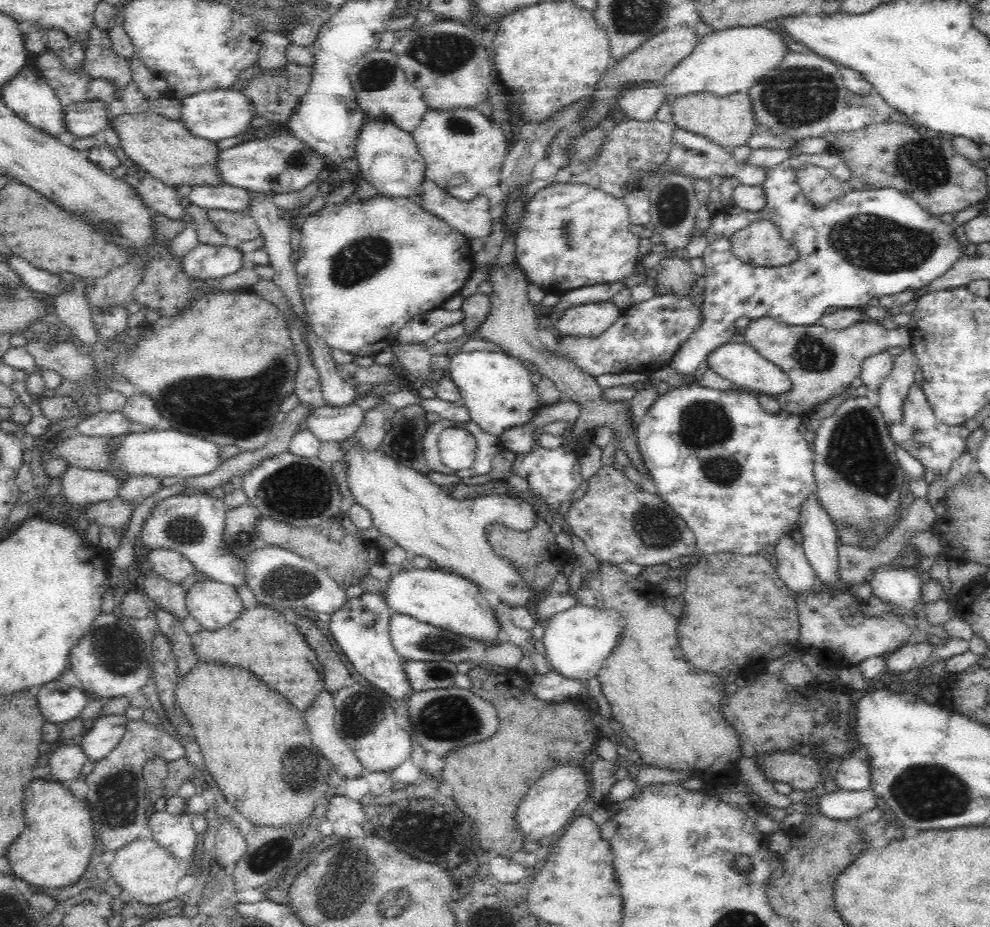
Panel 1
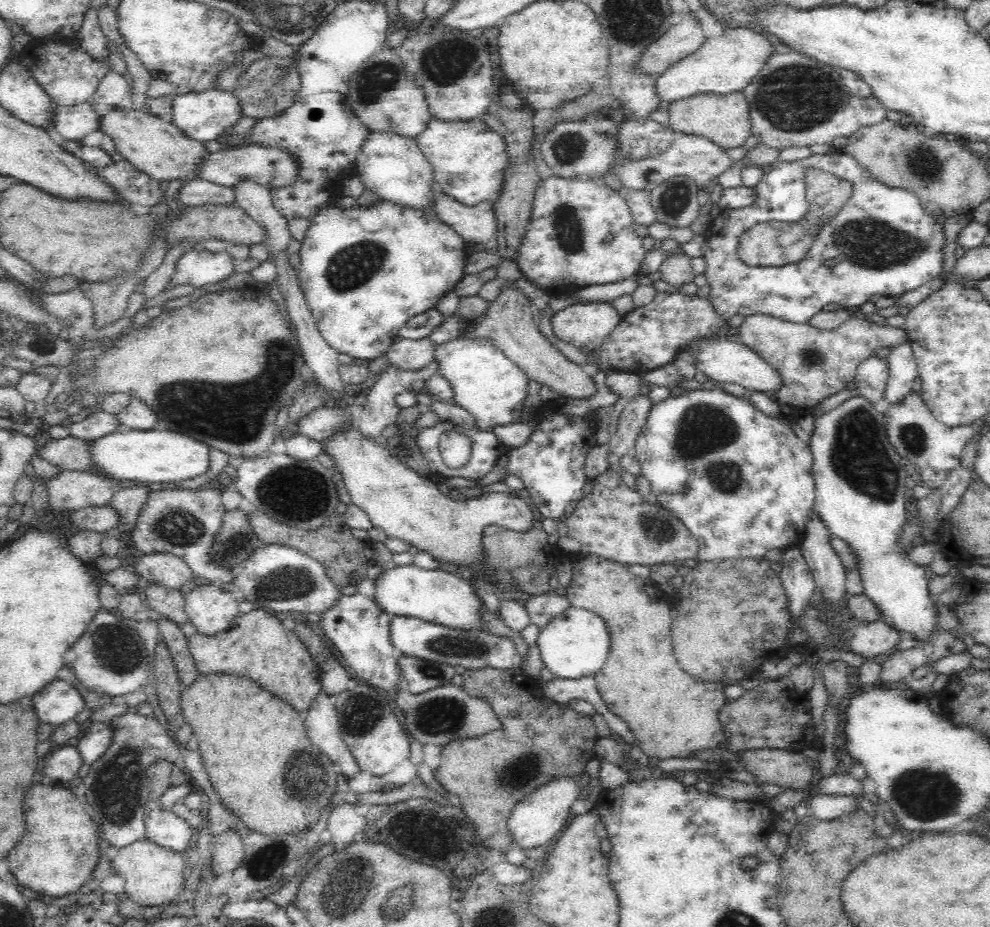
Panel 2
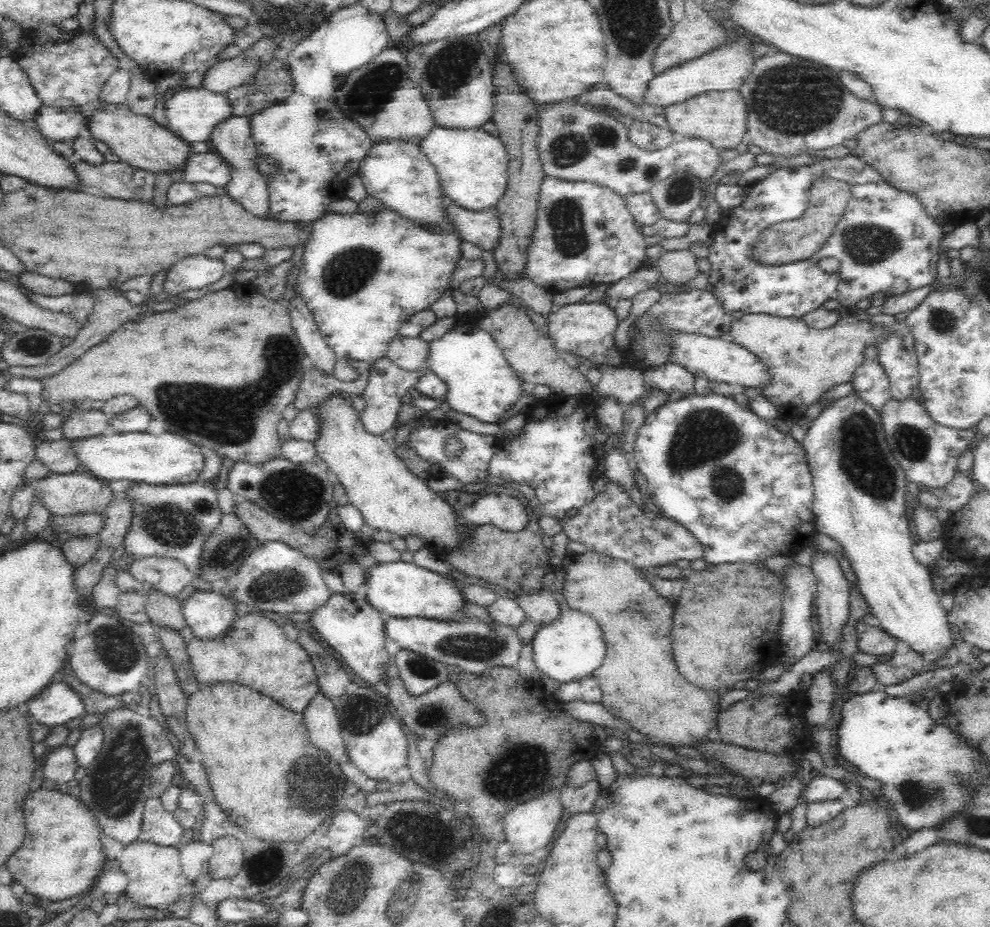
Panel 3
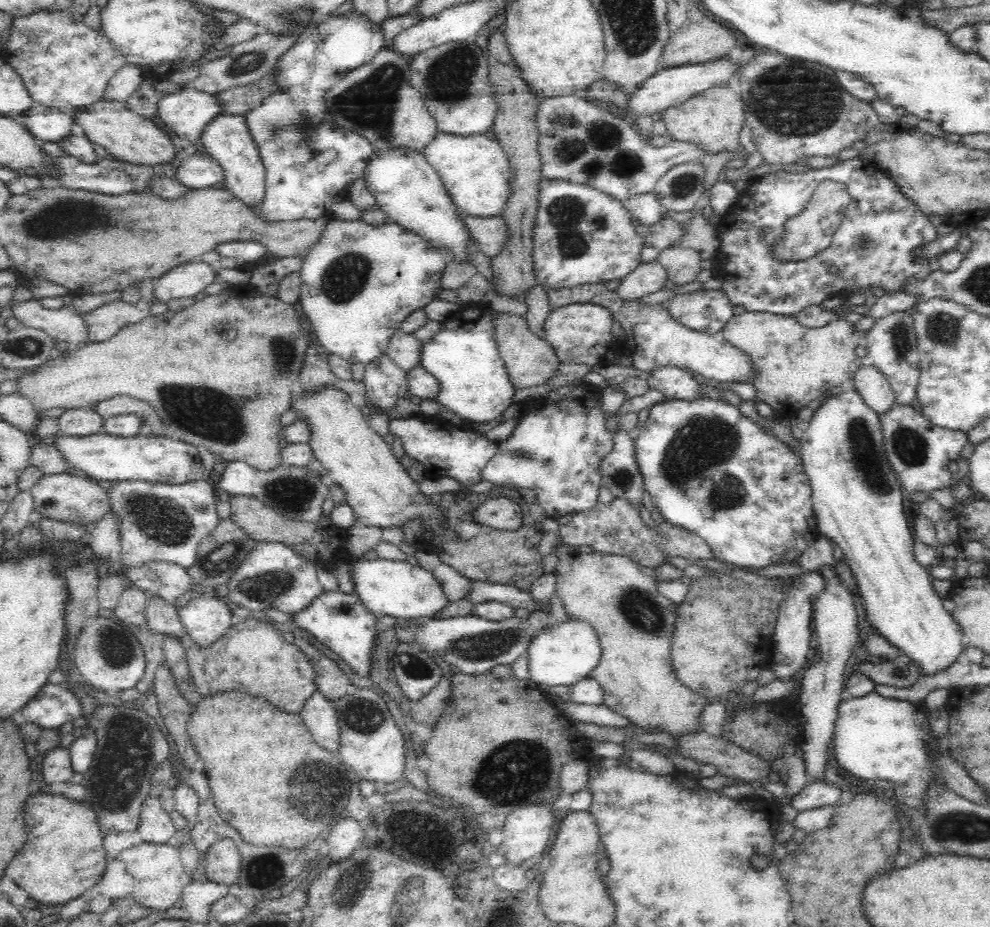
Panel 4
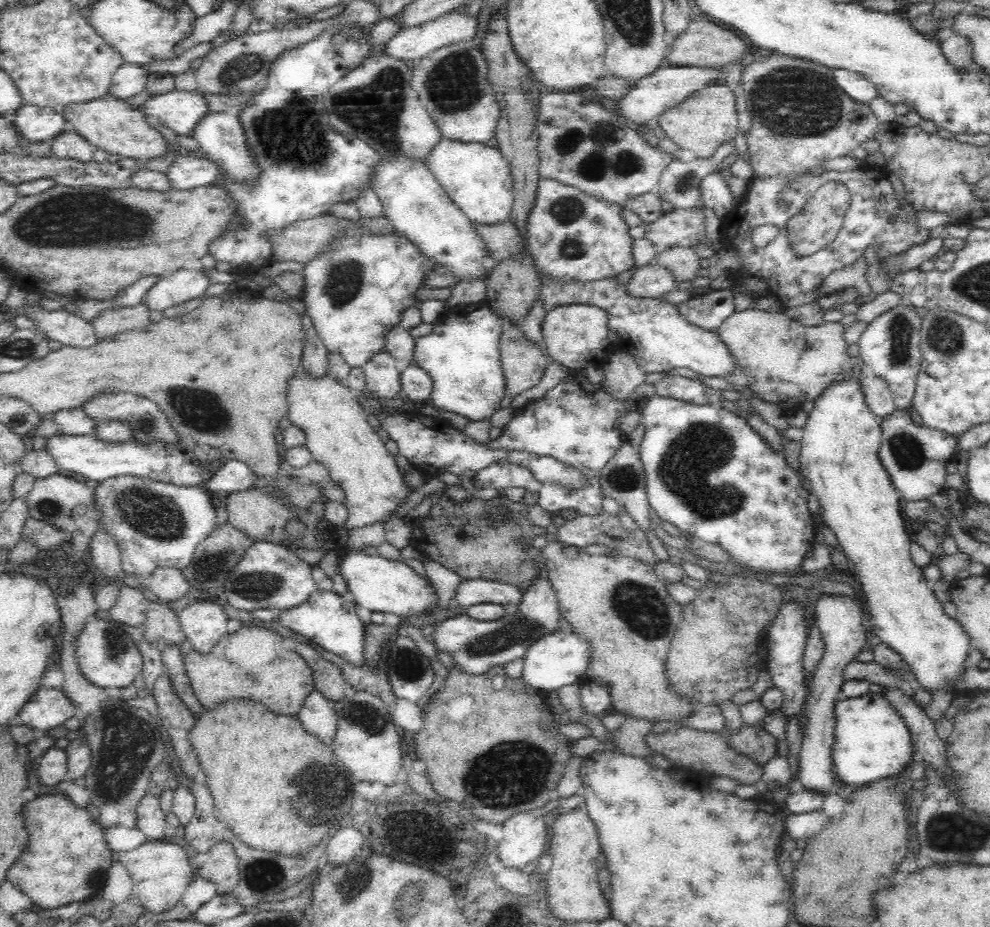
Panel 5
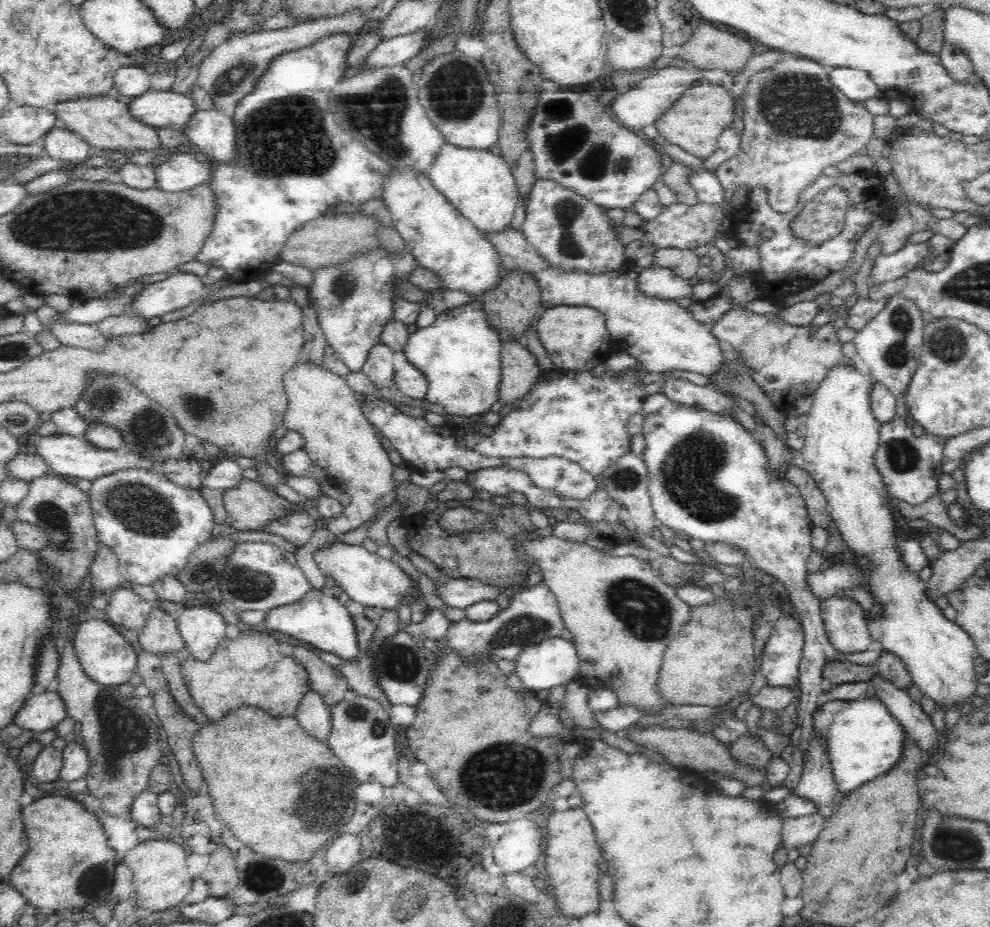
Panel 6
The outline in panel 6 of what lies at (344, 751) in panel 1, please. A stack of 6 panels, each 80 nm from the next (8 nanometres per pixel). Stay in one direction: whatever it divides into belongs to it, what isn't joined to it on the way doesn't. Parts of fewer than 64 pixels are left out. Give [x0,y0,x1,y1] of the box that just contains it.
[294,691,330,740]

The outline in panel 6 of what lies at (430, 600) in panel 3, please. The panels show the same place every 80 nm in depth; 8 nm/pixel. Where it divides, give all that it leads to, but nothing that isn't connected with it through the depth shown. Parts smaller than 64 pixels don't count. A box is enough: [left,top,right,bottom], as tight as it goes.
[312,541,418,609]

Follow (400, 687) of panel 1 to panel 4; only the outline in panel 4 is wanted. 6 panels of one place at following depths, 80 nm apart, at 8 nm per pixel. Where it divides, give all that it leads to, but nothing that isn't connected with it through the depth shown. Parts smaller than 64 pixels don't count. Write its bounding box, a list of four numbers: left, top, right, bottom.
[292,590,377,676]

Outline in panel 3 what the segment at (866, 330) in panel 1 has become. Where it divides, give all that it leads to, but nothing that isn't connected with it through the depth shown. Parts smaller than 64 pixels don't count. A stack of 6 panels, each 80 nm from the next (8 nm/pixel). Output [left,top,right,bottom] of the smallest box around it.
[725,313,885,423]

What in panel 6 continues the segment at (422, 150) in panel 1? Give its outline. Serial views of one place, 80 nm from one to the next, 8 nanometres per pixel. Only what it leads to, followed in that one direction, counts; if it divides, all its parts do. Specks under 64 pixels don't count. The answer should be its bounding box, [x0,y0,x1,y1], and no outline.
[428,142,519,234]

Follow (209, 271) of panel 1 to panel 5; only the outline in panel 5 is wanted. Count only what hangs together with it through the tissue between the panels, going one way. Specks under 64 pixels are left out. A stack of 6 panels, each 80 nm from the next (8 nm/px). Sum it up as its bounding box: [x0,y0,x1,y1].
[141,268,208,312]

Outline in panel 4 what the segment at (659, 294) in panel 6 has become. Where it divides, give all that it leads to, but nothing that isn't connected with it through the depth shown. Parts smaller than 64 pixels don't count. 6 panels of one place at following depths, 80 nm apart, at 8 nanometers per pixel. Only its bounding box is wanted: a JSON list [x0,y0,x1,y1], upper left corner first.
[617,260,668,300]

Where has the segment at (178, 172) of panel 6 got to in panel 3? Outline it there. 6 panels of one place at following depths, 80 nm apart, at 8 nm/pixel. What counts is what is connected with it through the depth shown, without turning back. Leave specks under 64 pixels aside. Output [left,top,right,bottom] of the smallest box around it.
[183,150,230,187]

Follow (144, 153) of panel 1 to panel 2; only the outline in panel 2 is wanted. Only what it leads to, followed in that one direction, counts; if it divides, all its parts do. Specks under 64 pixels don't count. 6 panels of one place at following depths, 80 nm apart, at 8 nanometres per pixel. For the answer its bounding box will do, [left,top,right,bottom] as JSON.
[98,108,208,181]

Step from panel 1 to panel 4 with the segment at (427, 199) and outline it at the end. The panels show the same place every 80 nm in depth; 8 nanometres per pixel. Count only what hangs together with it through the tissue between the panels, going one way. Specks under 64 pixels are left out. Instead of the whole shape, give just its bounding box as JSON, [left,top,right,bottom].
[461,214,509,259]

